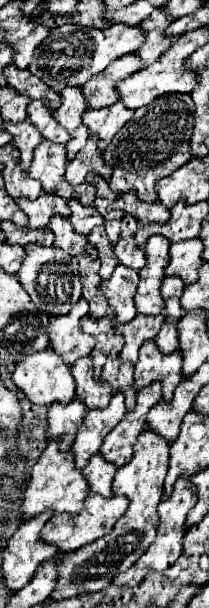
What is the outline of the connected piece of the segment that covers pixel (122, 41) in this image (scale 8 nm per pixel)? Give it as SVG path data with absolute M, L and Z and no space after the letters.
M65 24L57 26L45 42L39 44L39 50L35 52L35 62L31 62L31 74L37 74L53 86L53 90L61 92L63 86L81 86L95 74L99 74L105 66L109 66L115 58L123 54L135 52L139 46L143 46L147 40L147 34L141 26L127 26L127 24L113 24L109 28L87 28L77 24Z

